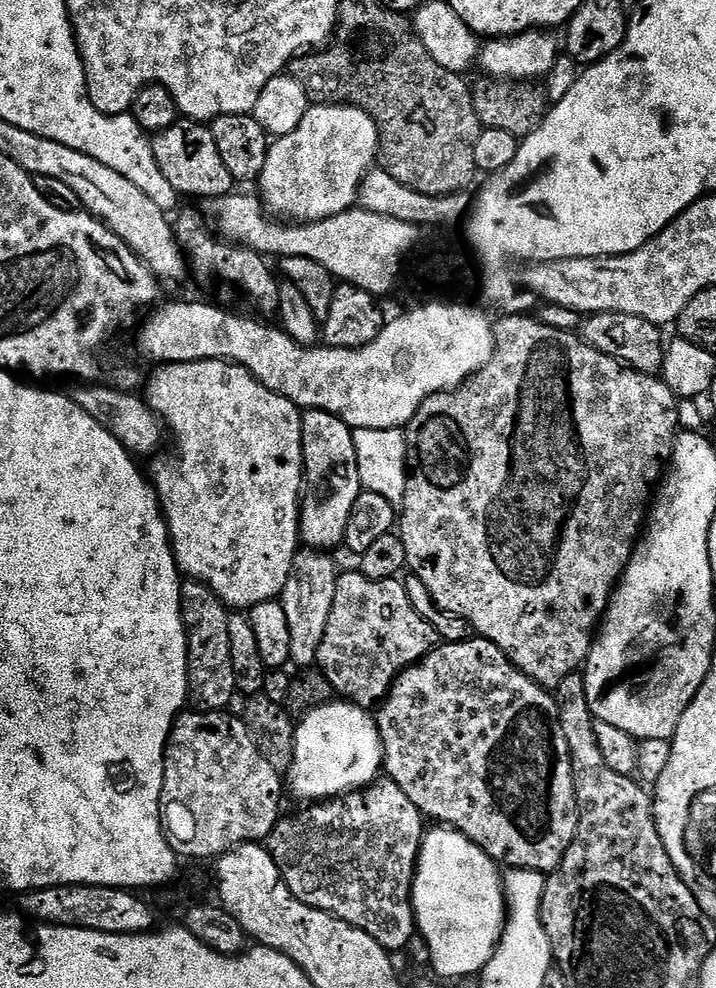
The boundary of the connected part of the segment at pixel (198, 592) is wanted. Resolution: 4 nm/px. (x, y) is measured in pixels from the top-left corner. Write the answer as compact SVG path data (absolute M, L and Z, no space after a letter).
M185 579L180 585L180 611L184 613L184 627L188 630L188 694L200 710L224 710L237 695L234 666L230 658L229 609L200 580Z

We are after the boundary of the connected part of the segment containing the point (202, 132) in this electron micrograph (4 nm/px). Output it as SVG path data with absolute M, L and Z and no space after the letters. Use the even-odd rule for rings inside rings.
M184 118L170 125L163 132L155 133L151 137L151 142L152 153L158 162L158 170L162 170L162 174L166 174L166 179L170 181L170 186L174 186L174 190L180 193L181 197L201 196L205 202L211 202L217 200L219 196L233 195L234 181L230 170L226 170L226 162L222 162L222 154L218 154L218 146L214 146L211 127L195 120Z

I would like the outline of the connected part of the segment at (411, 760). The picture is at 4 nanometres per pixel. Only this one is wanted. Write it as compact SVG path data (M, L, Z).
M469 638L457 644L441 643L427 652L418 663L412 664L400 673L379 705L378 711L380 713L375 713L374 719L376 727L380 730L380 740L384 744L383 771L387 779L393 780L402 790L402 794L406 794L406 798L410 798L410 802L418 806L424 817L461 832L466 838L470 838L470 842L479 846L491 860L495 860L497 865L505 869L525 868L551 874L559 868L572 844L572 839L576 837L580 825L580 807L574 790L570 750L566 746L566 734L562 734L560 725L560 711L556 705L555 695L549 689L540 687L526 674L519 672L506 658L506 654L502 654L502 650L494 646L494 642L483 638Z

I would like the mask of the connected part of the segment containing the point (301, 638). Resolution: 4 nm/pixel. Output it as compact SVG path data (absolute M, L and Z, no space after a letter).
M304 550L292 563L292 572L288 575L288 581L284 591L278 599L280 605L286 610L286 622L290 626L290 646L286 649L287 655L292 655L292 660L300 670L308 670L316 664L316 655L322 646L322 634L326 634L326 622L330 618L330 606L334 606L334 590L336 589L336 578L338 567L331 560L329 553L324 550Z

